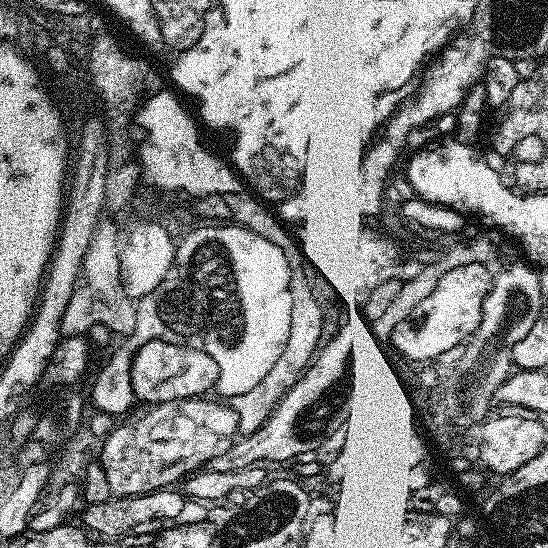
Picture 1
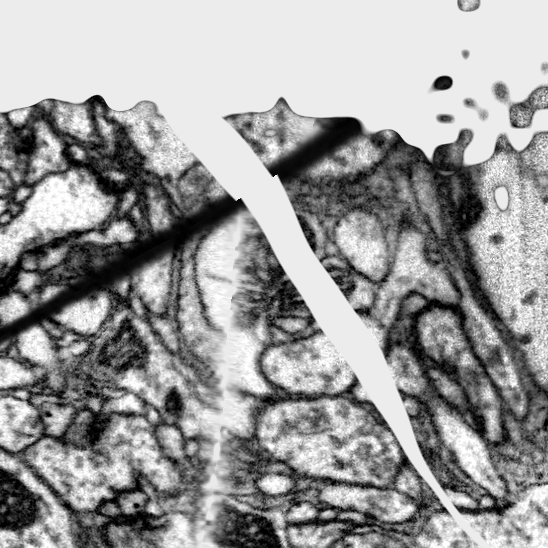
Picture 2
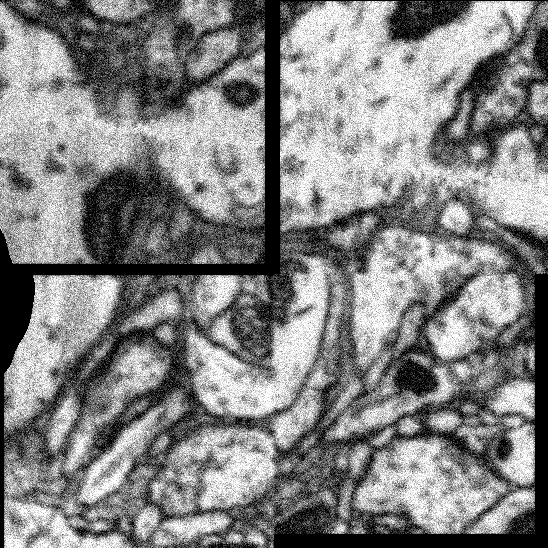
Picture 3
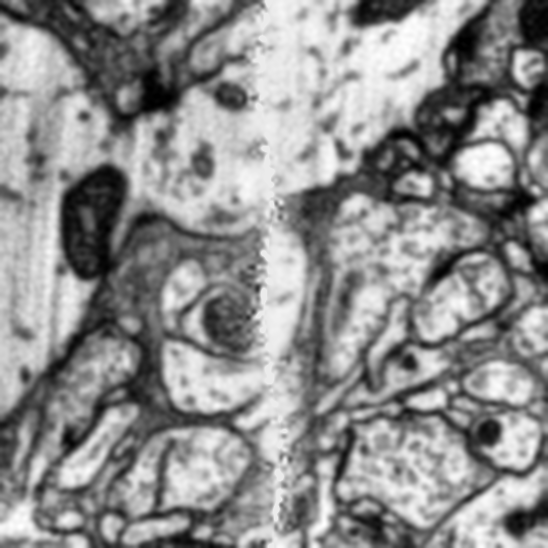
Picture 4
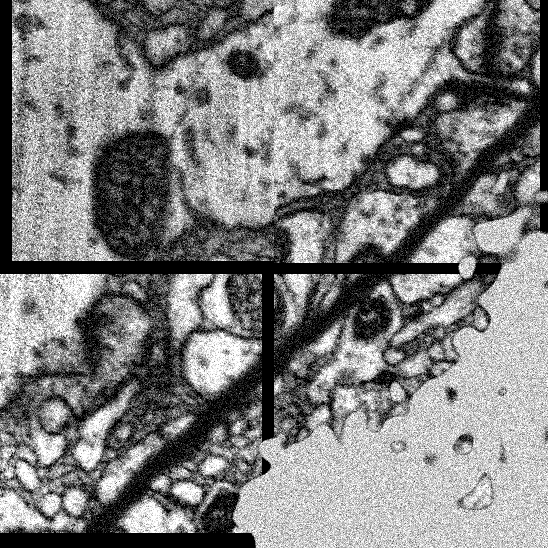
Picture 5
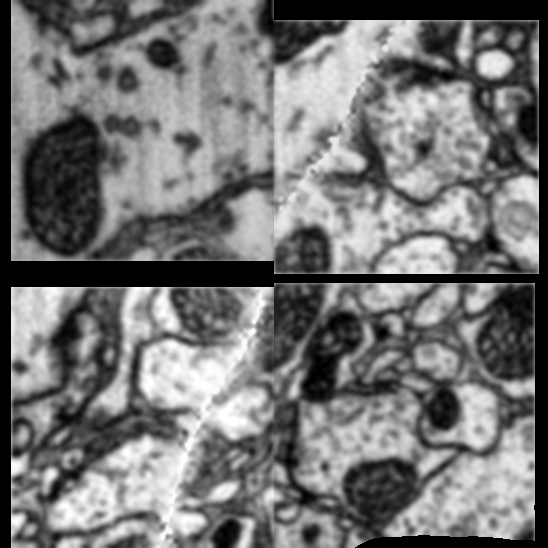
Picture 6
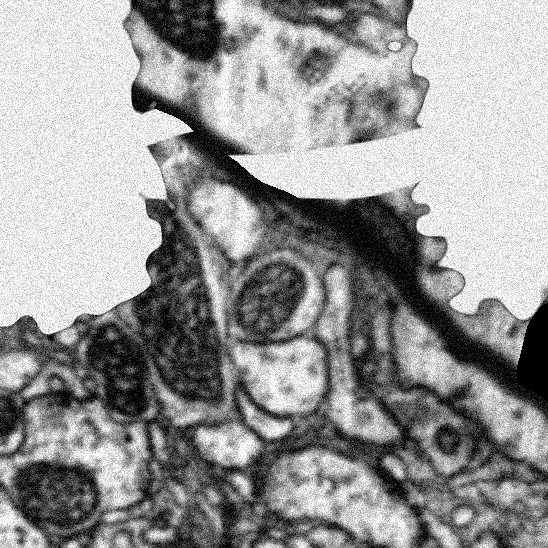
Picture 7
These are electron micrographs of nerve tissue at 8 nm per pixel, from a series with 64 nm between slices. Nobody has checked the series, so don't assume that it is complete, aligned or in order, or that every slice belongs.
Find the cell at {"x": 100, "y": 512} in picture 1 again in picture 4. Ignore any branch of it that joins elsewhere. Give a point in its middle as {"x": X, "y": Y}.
{"x": 139, "y": 533}

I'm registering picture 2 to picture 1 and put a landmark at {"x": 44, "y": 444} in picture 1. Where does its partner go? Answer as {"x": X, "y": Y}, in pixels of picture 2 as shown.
{"x": 464, "y": 421}

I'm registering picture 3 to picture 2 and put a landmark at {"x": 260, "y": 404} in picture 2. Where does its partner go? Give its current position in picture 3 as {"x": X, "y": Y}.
{"x": 274, "y": 415}

